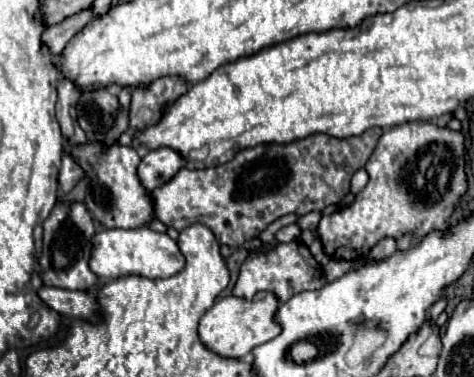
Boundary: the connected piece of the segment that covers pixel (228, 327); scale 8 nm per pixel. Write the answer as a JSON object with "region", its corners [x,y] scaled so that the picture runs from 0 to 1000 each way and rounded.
{"region":[[[542,775],[538,790],[513,796],[500,785],[475,785],[462,790],[445,822],[432,828],[432,838],[420,854],[420,897],[424,907],[479,950],[513,950],[517,939],[525,939],[538,918],[551,918],[568,902],[576,902],[580,891],[589,891],[593,870],[580,849],[589,822],[589,790],[576,775]]]}

